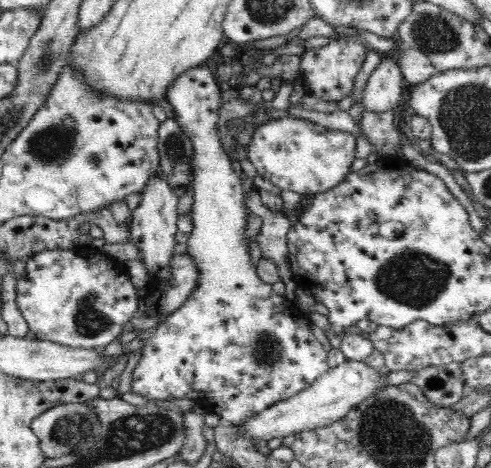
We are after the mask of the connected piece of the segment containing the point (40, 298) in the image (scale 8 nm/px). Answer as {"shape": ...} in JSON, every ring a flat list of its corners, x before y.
{"shape":[[93,247,85,257,74,250,44,250,27,258,24,266,25,273,17,281,16,304,38,341,75,350,106,347,119,337,122,327,136,312,139,296,123,265]]}

